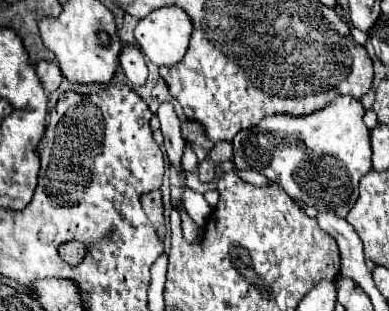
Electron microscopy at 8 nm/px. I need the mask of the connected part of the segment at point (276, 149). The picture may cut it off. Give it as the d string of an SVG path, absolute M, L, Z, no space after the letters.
M340 95L324 109L290 117L268 115L256 127L240 131L234 139L234 165L254 169L278 183L292 199L346 217L358 199L358 181L372 169L370 129L362 121L364 107L350 95Z

